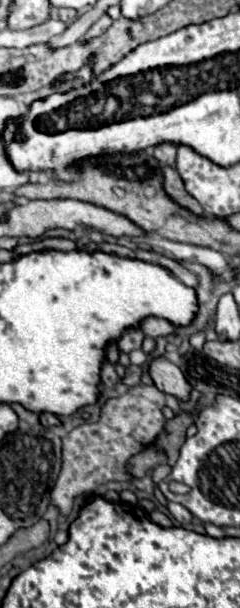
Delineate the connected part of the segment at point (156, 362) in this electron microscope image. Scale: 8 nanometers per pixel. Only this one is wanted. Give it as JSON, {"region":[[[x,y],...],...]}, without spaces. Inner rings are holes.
{"region":[[[165,356],[151,358],[151,362],[149,362],[149,376],[153,378],[153,384],[161,392],[173,394],[179,400],[187,400],[189,398],[189,390],[191,390],[189,382],[181,374],[181,370],[173,362],[169,362]]]}

